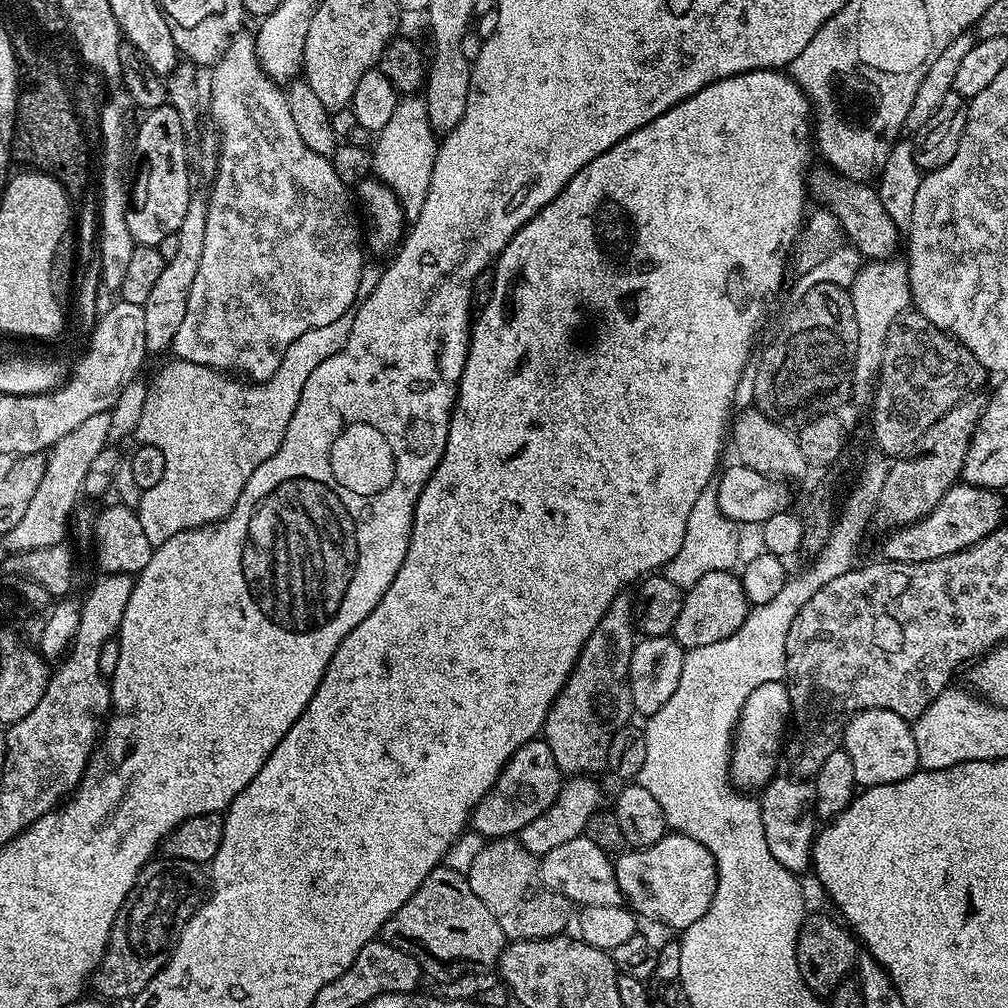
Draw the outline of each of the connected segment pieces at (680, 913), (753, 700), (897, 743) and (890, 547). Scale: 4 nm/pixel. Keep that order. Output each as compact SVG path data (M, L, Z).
M681 832L666 834L654 846L632 848L615 857L621 897L637 917L657 920L668 928L694 926L710 906L718 886L716 860L702 842Z
M784 680L762 682L762 686L755 688L750 698L746 698L732 741L730 775L737 789L763 790L772 781L772 777L777 775L776 763L779 760L781 763L782 760L782 741L785 739L791 715L792 703Z
M862 710L844 727L843 750L850 756L854 778L861 789L896 784L920 768L918 746L914 746L912 724L890 710Z
M963 482L953 484L950 490L946 490L946 494L942 494L942 498L934 506L934 510L930 510L928 516L924 516L912 524L906 524L889 531L892 533L884 540L883 559L894 562L930 562L934 558L949 556L982 542L992 531L1005 523L1004 500L1000 496L1003 495L991 488L976 488L973 484Z

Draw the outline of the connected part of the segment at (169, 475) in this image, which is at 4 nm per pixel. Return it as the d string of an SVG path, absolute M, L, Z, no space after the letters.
M350 311L342 314L338 322L330 322L330 326L306 330L306 334L302 334L302 338L298 338L290 350L286 350L282 366L274 370L269 380L245 382L210 366L202 366L200 372L200 366L194 362L175 358L169 359L169 364L150 380L146 406L142 406L142 418L138 418L134 436L140 444L156 446L161 451L161 457L165 460L165 474L156 486L142 492L140 502L134 509L152 545L166 542L182 530L217 524L232 513L246 482L250 482L250 474L254 474L254 470L258 470L258 466L262 466L262 462L266 462L266 458L270 458L278 446L282 446L286 426L290 426L290 418L294 418L294 406L298 406L298 398L302 398L302 386L306 386L310 374L314 374L314 369L321 362L326 362L326 358L338 354L342 346L346 346L346 338L350 338L350 326L354 326L355 317L355 311Z

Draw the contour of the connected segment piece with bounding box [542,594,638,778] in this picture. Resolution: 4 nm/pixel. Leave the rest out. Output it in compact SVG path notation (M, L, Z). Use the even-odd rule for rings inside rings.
M618 595L610 610L602 614L602 622L594 626L594 634L590 634L586 646L582 646L582 654L544 722L542 738L550 746L550 754L554 754L554 762L558 762L565 777L580 778L585 774L600 774L596 772L603 773L607 769L610 738L614 738L617 730L634 716L630 658L637 639L633 597Z

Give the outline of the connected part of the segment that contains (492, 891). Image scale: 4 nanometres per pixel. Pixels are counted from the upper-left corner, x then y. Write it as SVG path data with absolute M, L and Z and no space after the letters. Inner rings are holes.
M489 839L474 859L467 878L470 890L486 902L509 941L546 940L561 935L567 929L564 927L574 911L572 901L567 900L563 892L555 892L544 885L540 876L540 860L526 851L519 839Z

